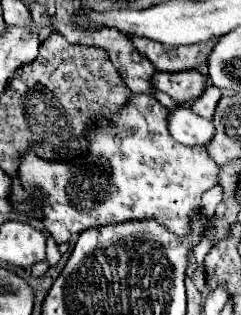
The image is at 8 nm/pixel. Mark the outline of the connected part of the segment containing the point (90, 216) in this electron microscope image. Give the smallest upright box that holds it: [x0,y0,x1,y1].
[18,95,220,245]

